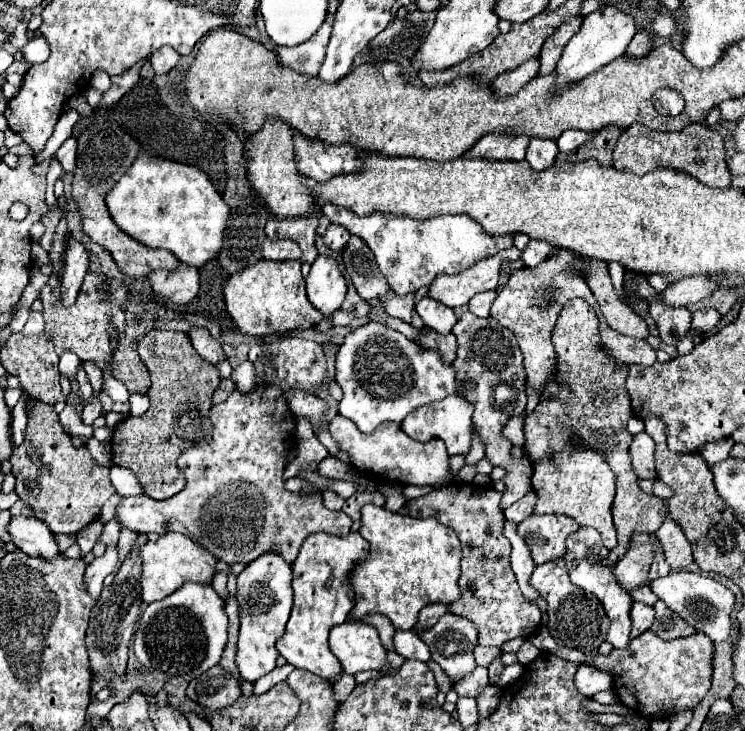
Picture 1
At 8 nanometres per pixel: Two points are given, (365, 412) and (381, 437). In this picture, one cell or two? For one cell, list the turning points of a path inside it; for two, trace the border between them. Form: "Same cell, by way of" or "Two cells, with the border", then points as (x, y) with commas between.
Two cells, with the border (339, 415), (354, 422), (354, 424), (356, 424), (356, 426), (358, 427), (358, 430), (366, 434), (373, 432), (382, 422), (390, 421), (401, 424)

